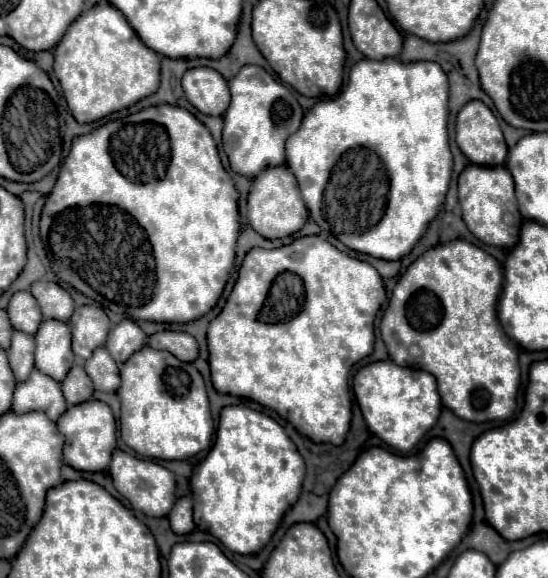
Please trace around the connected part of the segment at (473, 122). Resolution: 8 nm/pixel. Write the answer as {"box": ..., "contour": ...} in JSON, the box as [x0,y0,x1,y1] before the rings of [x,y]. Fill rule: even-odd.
{"box":[455,101,507,165],"contour":[[[469,101],[457,115],[455,141],[475,165],[503,165],[507,145],[501,127],[483,101]]]}

